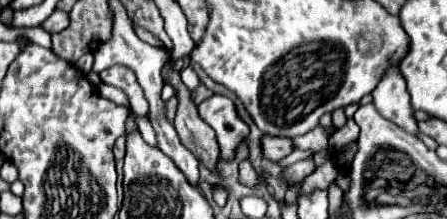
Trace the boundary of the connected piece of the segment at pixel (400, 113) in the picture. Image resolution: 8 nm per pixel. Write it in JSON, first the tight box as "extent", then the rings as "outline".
{"extent":[371,68,417,134],"outline":[[[387,68],[387,72],[383,72],[383,80],[379,80],[371,95],[382,116],[387,116],[387,120],[395,122],[405,132],[417,134],[417,122],[413,118],[413,108],[409,104],[409,94],[399,68]]]}

